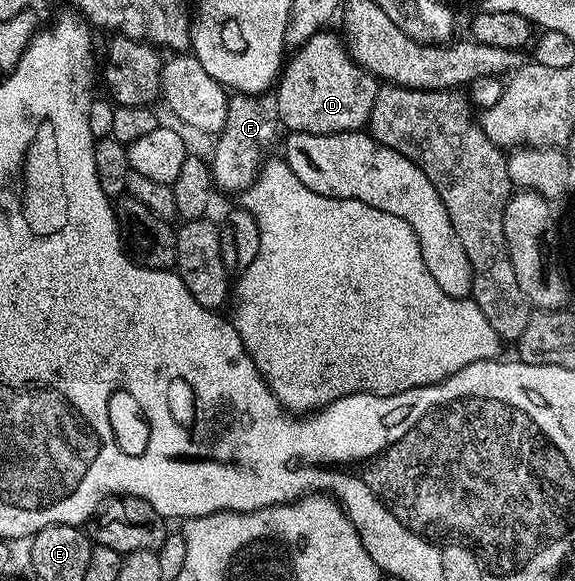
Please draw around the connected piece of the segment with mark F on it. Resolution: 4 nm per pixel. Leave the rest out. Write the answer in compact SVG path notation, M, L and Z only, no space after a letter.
M232 94L227 100L225 127L216 138L213 159L210 158L212 179L218 190L242 193L256 180L268 151L280 129L279 100L276 94Z

